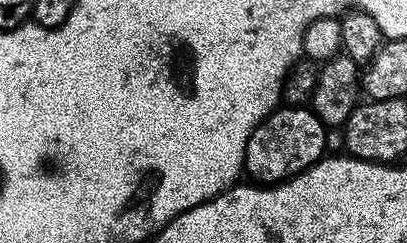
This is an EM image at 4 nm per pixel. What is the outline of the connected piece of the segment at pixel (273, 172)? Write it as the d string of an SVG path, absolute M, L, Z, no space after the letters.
M292 105L275 109L256 126L248 139L244 162L245 176L251 182L267 186L289 181L305 169L311 169L327 152L326 130L327 126L314 114L313 108Z

